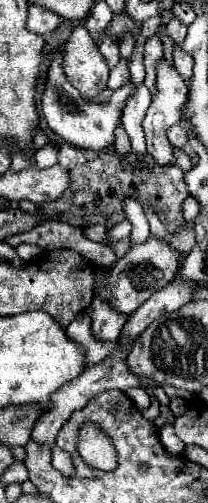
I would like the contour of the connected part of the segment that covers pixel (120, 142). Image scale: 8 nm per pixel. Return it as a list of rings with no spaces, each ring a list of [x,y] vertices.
[[[119,127],[119,131],[117,131],[117,141],[115,141],[115,153],[123,159],[123,157],[127,157],[129,149],[131,149],[129,137],[127,137],[127,133],[123,131],[123,127]]]

